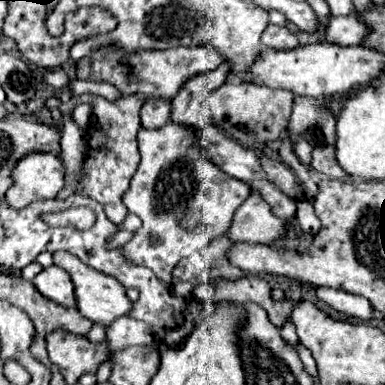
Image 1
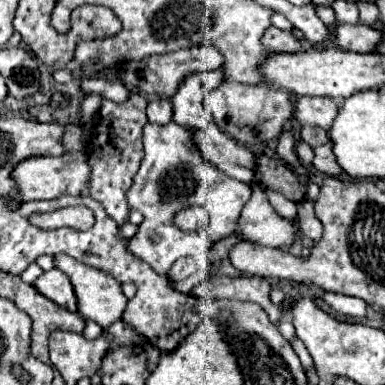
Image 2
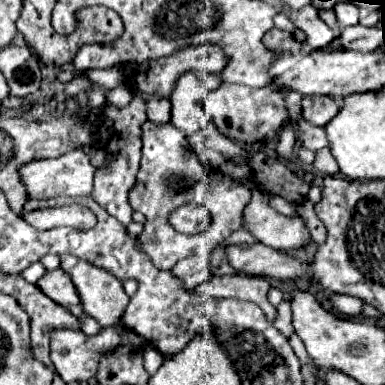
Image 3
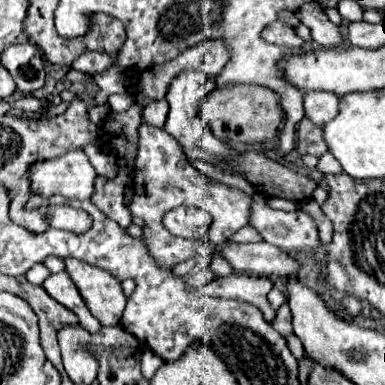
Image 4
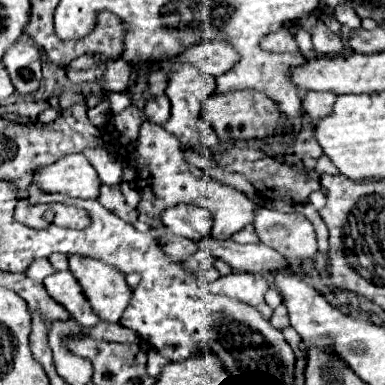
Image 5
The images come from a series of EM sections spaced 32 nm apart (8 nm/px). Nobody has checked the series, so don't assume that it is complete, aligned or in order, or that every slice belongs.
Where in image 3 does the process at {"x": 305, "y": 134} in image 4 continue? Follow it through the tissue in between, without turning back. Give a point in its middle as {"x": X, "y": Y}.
{"x": 314, "y": 138}

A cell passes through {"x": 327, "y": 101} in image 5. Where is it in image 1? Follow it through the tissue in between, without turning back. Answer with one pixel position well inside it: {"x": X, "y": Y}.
{"x": 306, "y": 113}

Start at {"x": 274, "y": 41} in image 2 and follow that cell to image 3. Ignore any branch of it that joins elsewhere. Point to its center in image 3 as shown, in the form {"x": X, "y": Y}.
{"x": 280, "y": 42}

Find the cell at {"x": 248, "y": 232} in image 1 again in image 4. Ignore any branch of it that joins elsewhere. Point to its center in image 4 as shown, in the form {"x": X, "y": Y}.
{"x": 294, "y": 230}

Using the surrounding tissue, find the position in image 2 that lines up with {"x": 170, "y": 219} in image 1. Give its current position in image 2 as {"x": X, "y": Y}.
{"x": 172, "y": 215}

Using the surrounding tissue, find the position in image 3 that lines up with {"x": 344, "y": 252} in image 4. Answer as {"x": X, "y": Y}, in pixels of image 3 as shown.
{"x": 339, "y": 255}

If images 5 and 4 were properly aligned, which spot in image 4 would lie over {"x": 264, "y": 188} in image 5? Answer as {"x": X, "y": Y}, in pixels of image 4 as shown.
{"x": 264, "y": 189}

